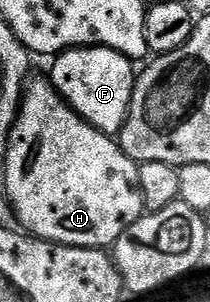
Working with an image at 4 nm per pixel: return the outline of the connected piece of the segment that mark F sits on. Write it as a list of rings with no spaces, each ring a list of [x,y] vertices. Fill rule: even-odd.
[[[112,48],[67,49],[52,61],[49,80],[63,100],[97,130],[116,136],[127,118],[137,71],[134,62]]]

